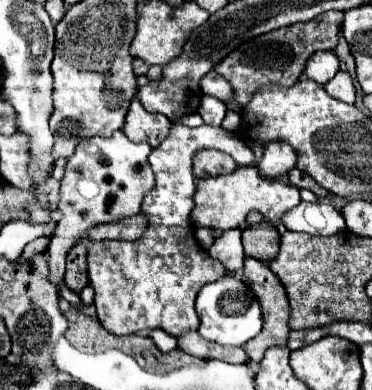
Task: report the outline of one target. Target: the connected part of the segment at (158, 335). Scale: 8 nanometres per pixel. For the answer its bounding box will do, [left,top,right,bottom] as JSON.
[149,330,177,352]

